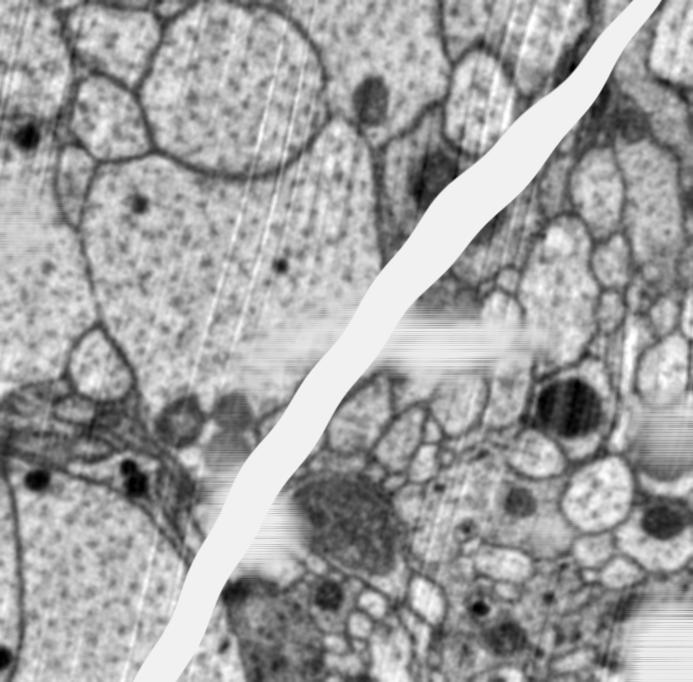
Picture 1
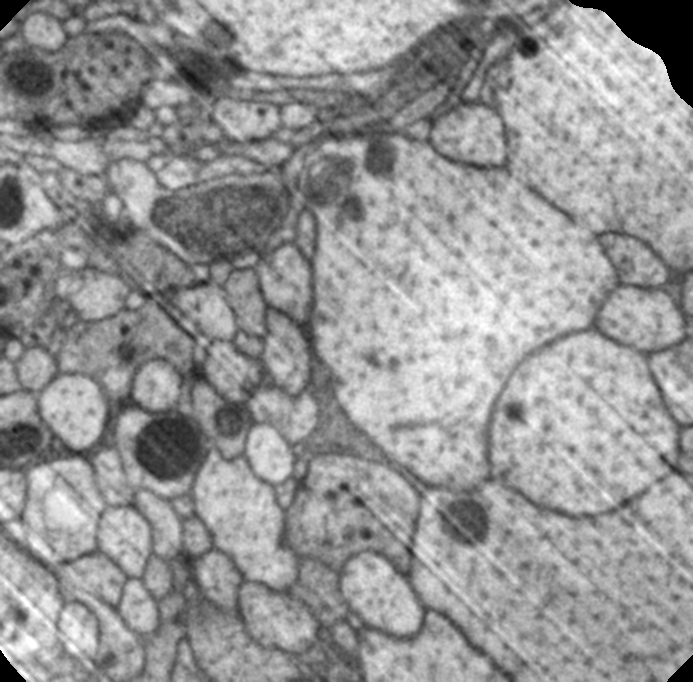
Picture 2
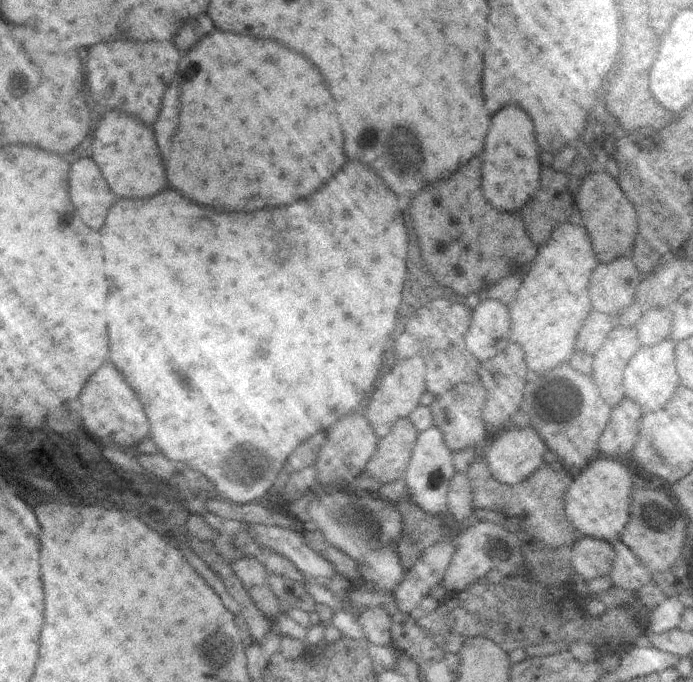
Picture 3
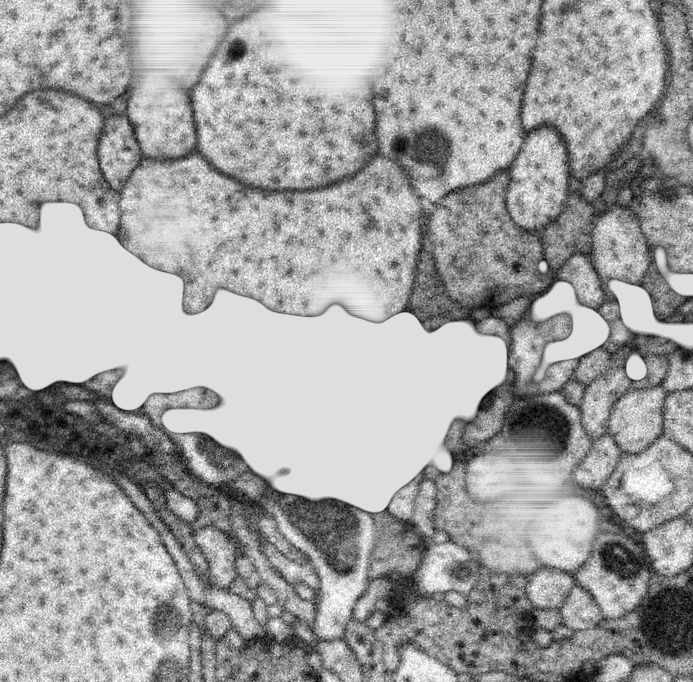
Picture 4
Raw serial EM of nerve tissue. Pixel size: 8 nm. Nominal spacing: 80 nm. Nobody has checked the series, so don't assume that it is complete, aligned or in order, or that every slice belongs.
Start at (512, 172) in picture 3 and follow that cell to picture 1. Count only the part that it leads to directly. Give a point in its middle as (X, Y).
(481, 110)

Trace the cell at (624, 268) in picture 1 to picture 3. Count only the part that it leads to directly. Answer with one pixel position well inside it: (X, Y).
(615, 285)

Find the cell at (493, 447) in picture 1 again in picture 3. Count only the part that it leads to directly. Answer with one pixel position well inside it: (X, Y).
(539, 502)

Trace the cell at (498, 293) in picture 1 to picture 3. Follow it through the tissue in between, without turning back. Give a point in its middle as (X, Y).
(489, 336)

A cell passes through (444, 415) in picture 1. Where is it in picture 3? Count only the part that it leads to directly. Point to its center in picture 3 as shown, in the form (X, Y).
(460, 413)

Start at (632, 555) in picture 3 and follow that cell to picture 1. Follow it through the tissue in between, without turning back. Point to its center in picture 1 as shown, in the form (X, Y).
(621, 573)

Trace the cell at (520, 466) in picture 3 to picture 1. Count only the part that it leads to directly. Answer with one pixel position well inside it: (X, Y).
(534, 456)

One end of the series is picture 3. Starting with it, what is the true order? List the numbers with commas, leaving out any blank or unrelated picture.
3, 4, 2, 1

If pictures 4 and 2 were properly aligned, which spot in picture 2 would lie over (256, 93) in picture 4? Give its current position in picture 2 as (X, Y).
(602, 406)

